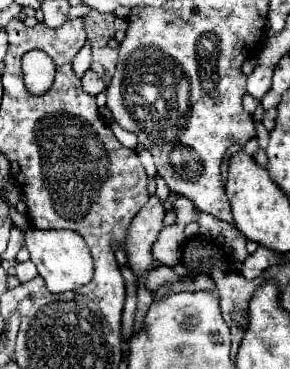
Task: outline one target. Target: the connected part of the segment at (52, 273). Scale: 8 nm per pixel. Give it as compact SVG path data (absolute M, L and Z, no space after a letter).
M29 228L25 232L25 248L31 254L31 262L37 266L39 274L45 278L49 292L53 294L75 290L93 278L93 258L89 254L85 240L77 236L77 232Z

